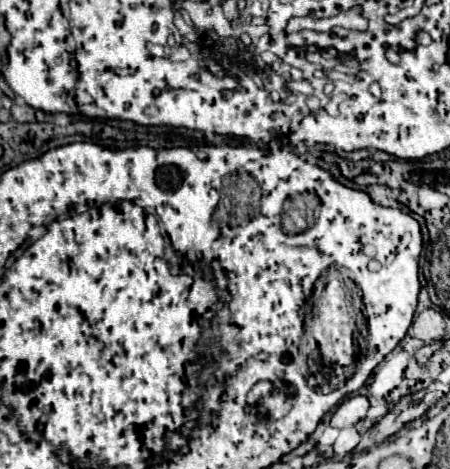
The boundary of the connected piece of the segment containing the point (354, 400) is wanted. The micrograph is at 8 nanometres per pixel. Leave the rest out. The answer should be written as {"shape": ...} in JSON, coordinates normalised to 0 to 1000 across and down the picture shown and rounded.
{"shape":[[[787,842],[778,851],[769,851],[751,872],[747,881],[738,885],[738,898],[733,906],[738,910],[782,910],[791,906],[800,893],[813,889],[813,876],[818,876],[822,859],[809,842]]]}

